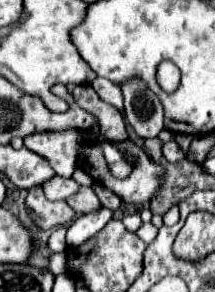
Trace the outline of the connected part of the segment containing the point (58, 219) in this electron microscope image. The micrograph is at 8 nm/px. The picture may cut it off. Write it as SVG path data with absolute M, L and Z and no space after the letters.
M35 186L29 190L27 200L25 200L27 212L31 220L41 228L41 230L51 230L55 226L63 226L73 220L73 210L65 202L51 202L45 198L41 186Z

